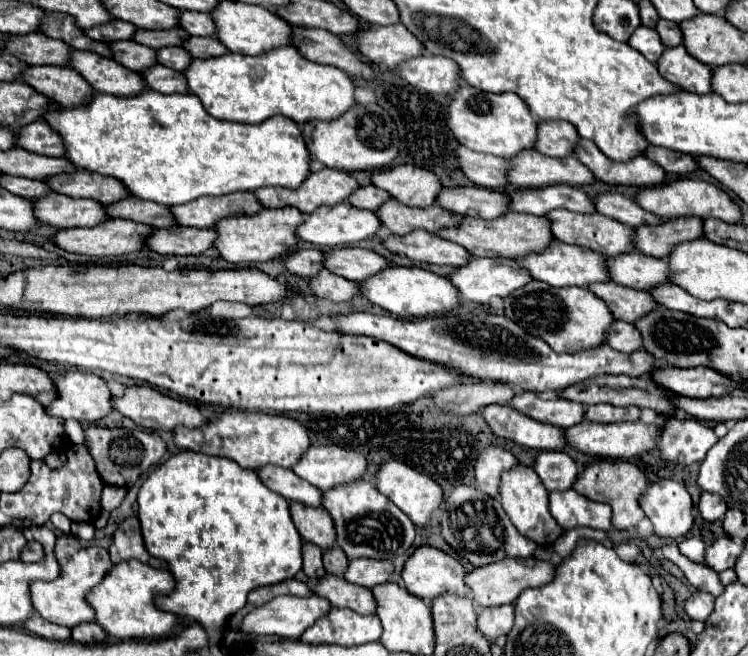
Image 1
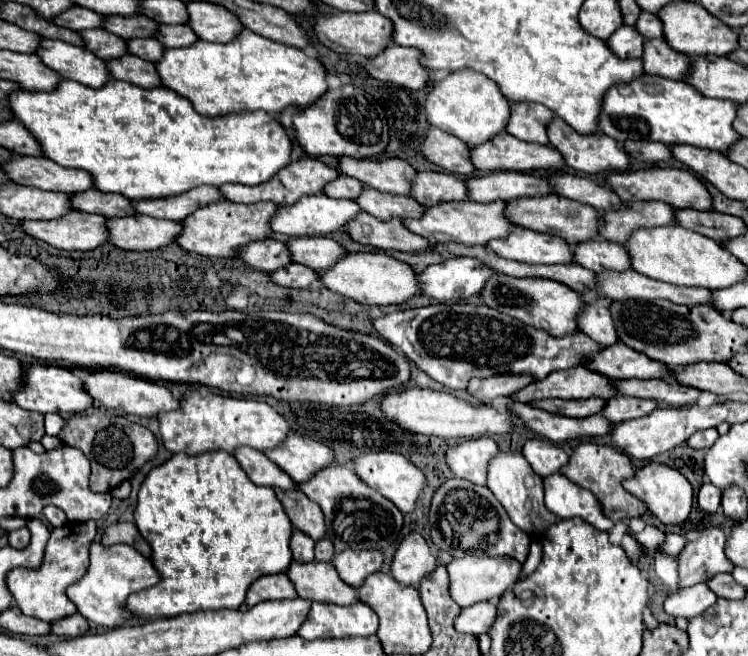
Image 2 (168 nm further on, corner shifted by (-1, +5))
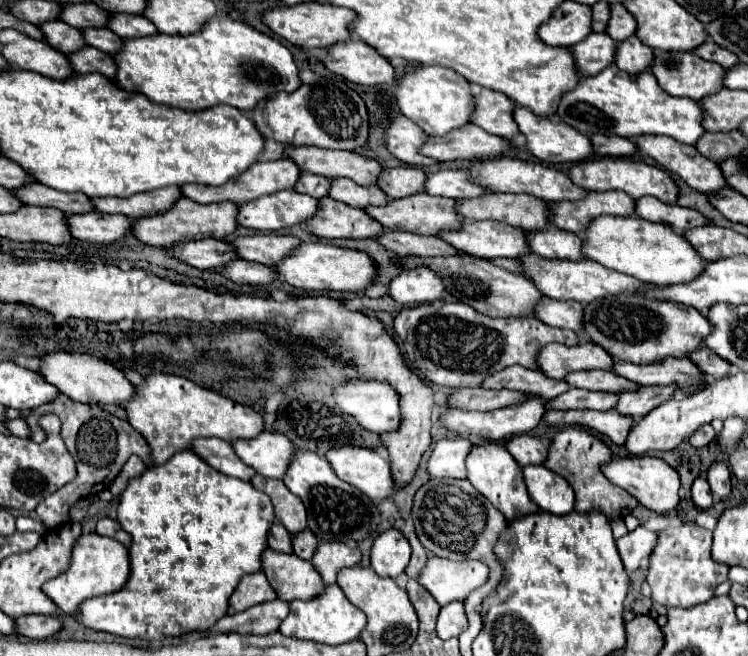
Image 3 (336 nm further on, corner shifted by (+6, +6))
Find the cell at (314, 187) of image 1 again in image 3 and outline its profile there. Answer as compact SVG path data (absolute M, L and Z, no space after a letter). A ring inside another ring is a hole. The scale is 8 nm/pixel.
M281 158L273 162L257 162L255 168L249 168L245 176L237 176L237 180L229 180L229 184L223 186L207 186L207 184L183 184L181 190L185 192L185 198L191 198L201 204L209 202L235 202L235 204L245 204L249 200L257 200L261 196L279 192L279 190L293 190L297 180L301 178L303 170L291 160L291 158Z

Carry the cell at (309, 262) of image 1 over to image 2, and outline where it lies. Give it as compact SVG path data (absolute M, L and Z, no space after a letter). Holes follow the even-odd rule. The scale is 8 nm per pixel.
M274 239L252 241L252 243L244 245L242 249L238 249L238 257L248 267L252 267L256 271L266 271L266 273L272 273L272 271L292 263L286 245L280 241L274 241Z

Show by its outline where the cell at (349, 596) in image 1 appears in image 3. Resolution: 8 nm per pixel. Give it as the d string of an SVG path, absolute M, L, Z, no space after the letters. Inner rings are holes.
M269 548L261 562L269 584L285 602L311 600L325 592L325 582L321 574L317 574L317 568L299 556L275 552Z

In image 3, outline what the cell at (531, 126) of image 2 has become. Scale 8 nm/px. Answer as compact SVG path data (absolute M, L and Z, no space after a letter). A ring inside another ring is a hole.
M483 90L477 96L477 112L473 114L473 124L481 126L489 134L513 138L519 134L513 112L515 102L509 96L495 90Z

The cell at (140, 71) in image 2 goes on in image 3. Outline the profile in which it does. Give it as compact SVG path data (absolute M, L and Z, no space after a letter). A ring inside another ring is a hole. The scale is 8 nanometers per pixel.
M85 46L81 52L73 52L69 54L71 66L77 74L91 74L91 72L99 72L107 78L117 76L117 64L113 60L111 54L101 52L93 46Z

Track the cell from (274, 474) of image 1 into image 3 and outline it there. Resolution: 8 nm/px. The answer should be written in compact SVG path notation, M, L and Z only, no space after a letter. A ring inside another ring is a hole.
M219 438L195 440L193 452L203 456L203 460L209 460L209 466L213 466L215 470L219 470L227 476L249 482L257 474L251 466L247 466L245 462L241 462L241 458L237 458L235 450L231 448L231 442L225 442Z

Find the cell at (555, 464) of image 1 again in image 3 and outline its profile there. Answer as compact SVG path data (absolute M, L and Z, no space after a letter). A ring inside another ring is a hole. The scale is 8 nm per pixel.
M529 434L513 436L513 438L507 442L507 450L509 450L509 454L511 454L521 466L543 464L545 458L547 458L547 448L541 444L539 438L529 436Z

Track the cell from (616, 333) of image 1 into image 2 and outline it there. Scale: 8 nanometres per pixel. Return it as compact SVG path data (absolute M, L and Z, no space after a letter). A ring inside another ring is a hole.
M596 303L586 305L580 311L576 325L578 325L578 331L586 333L588 337L592 337L596 343L600 343L604 347L618 343L618 337L614 331L614 321L610 317L608 307L604 307L604 303L600 303L600 307Z

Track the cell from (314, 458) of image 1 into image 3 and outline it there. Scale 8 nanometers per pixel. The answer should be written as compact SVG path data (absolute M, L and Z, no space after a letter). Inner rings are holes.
M261 432L261 436L253 440L237 440L231 442L237 456L257 470L257 474L265 478L281 480L297 452L295 444L277 432Z

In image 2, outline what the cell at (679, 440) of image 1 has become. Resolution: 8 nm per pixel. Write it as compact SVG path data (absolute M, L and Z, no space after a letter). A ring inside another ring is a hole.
M712 427L712 429L704 429L704 431L698 431L694 433L690 439L688 439L688 447L692 449L708 449L714 445L714 441L718 439L718 431Z

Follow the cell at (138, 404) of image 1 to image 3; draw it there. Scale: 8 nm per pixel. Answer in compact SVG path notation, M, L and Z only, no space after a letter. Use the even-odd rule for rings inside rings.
M55 352L43 356L43 366L39 370L53 386L57 386L65 396L77 402L93 402L93 404L127 404L135 396L135 386L123 376L119 368L113 364L99 360L89 354L67 354Z

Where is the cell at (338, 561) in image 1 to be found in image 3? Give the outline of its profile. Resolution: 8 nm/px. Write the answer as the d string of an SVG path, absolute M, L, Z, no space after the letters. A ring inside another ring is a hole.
M305 530L305 532L297 534L297 536L293 538L293 550L295 550L295 554L297 554L299 558L311 560L311 556L313 556L315 550L317 550L317 538L313 536L313 532Z

